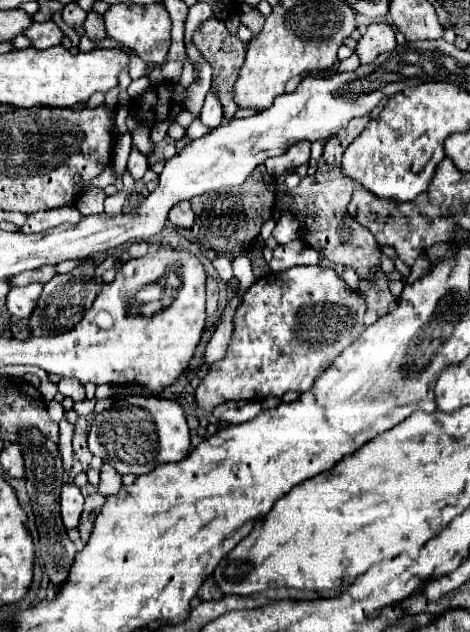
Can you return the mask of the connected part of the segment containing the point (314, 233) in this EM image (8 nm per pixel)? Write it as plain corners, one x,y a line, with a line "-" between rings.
361,117
357,121
351,121
345,129
341,129
341,133
337,133
337,137
331,137
325,143
325,155
319,159
317,165
317,173
313,177
309,177
309,195
307,189
301,185
299,187
299,195
297,195
297,203
307,207
307,225
309,225
309,235
307,235
307,245
311,245
313,249
317,249
317,253
321,253
323,259
327,259
333,265
343,265
343,267
351,267
357,271
359,279
367,279
373,281
375,279
375,271
379,269
379,261
381,261
381,245
377,243
377,239
373,237
373,233
369,233
369,229
365,229
363,225
359,225
347,211
347,205
351,201
351,193
355,183
345,179
345,175
341,173
341,155
345,151
345,147
367,127
367,117

